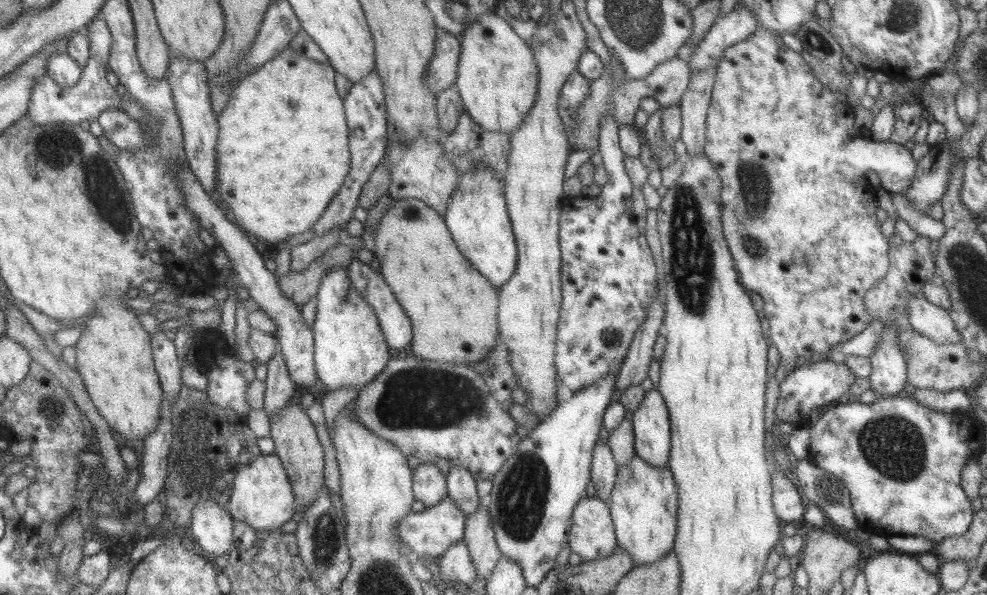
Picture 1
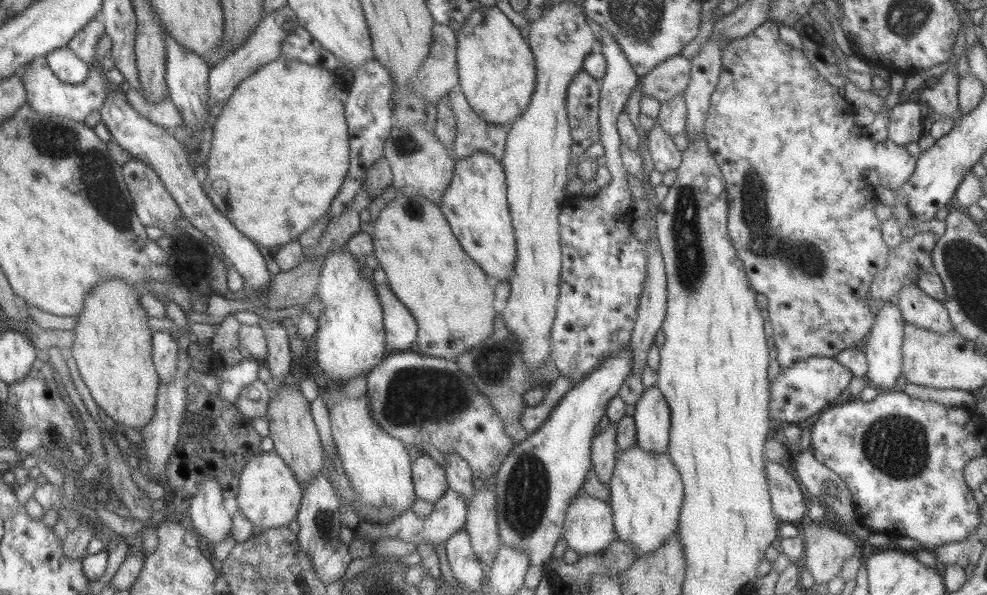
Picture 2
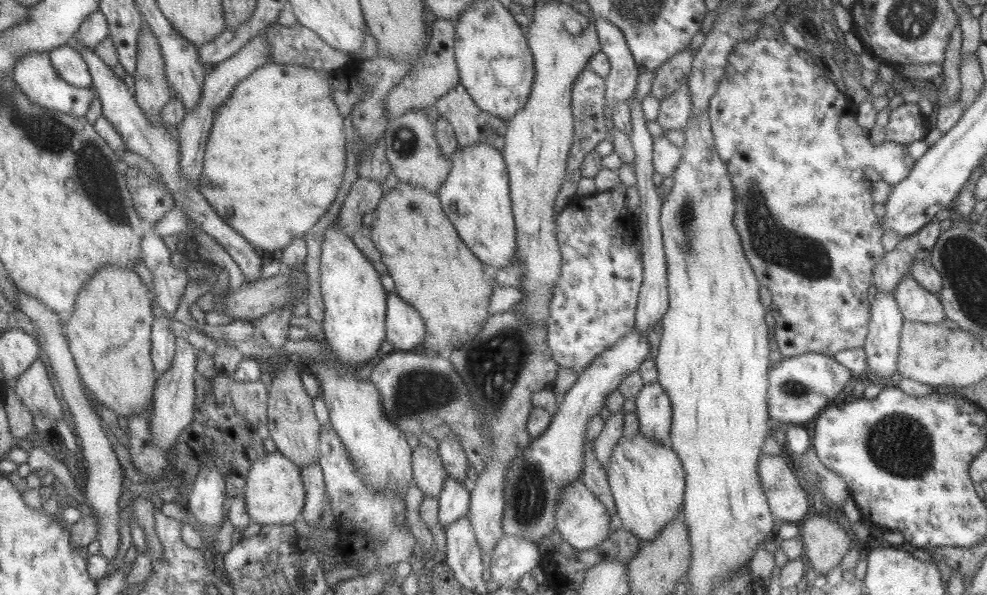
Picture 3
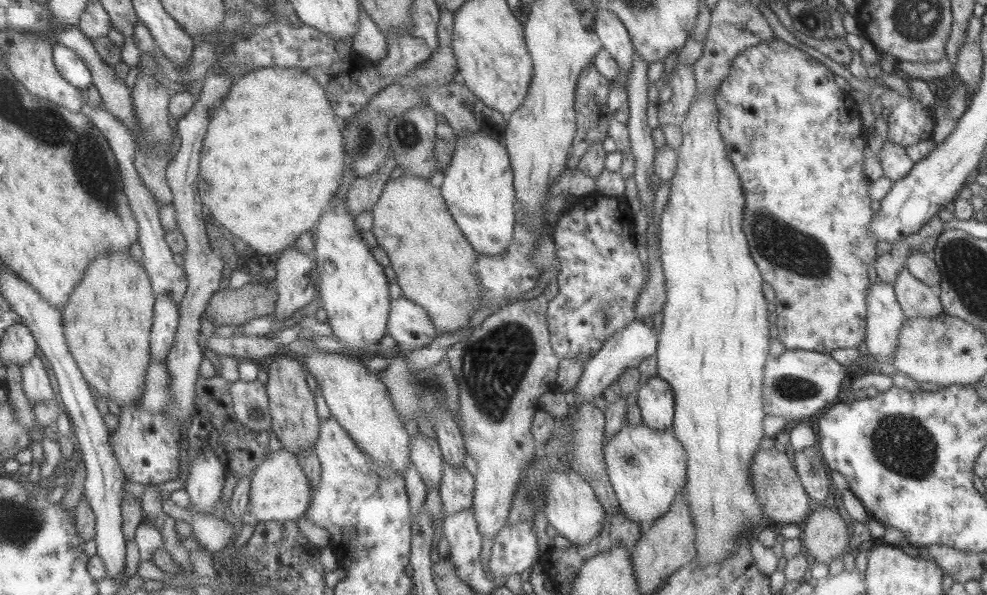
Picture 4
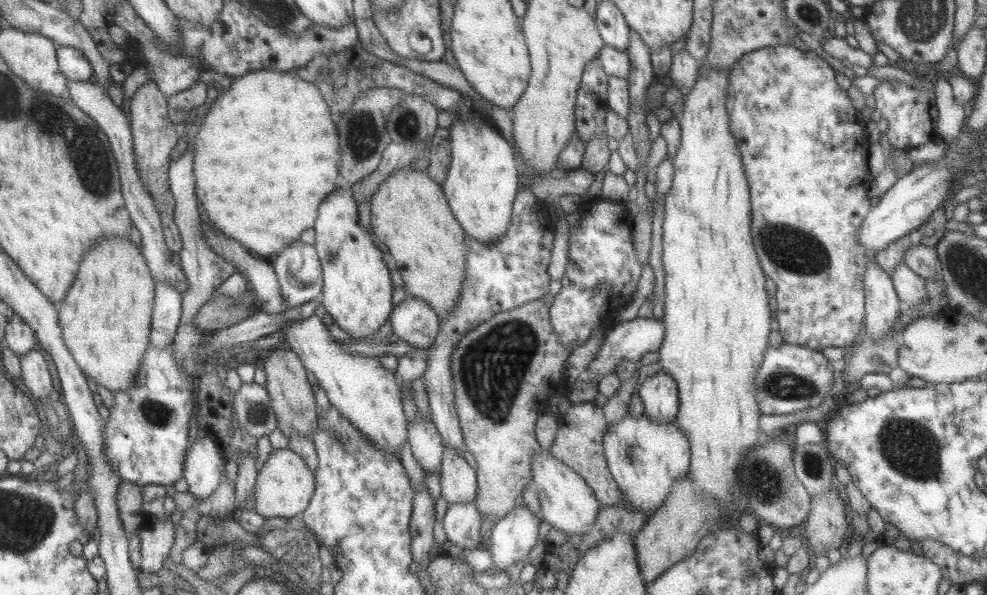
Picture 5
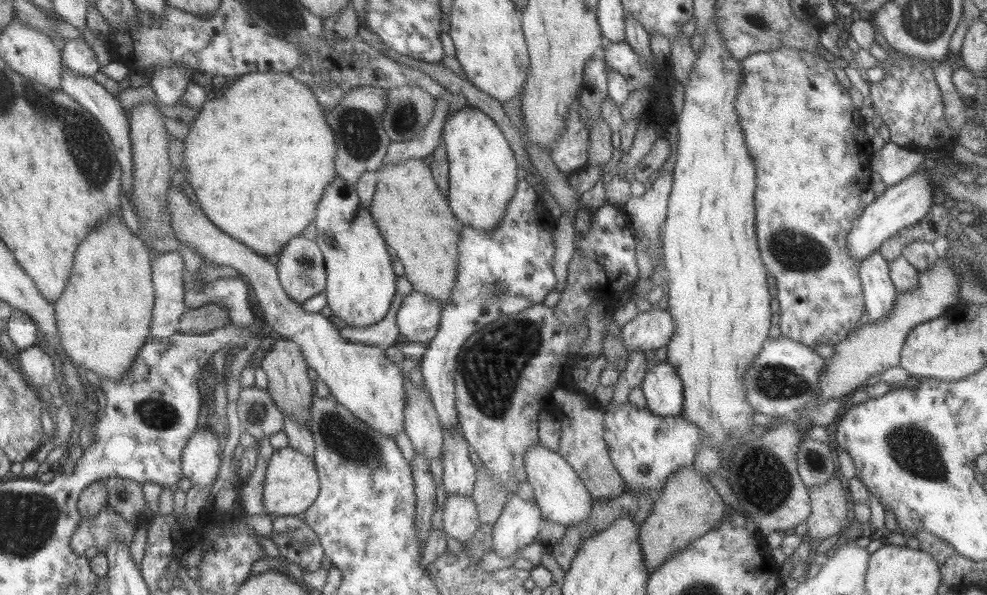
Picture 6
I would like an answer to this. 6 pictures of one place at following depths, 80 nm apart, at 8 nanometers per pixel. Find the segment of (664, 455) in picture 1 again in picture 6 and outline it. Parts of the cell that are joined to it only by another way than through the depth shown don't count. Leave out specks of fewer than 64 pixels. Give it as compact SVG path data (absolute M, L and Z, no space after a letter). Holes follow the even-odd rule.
M666 360L647 370L640 386L646 408L653 415L677 416L682 412L683 385Z

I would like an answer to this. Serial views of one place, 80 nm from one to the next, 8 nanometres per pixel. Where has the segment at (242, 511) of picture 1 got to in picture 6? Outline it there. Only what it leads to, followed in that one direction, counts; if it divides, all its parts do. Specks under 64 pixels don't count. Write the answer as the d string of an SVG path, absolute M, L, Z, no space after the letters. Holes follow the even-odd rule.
M289 446L274 450L269 458L262 485L262 505L267 515L300 516L313 502L319 490L314 461Z

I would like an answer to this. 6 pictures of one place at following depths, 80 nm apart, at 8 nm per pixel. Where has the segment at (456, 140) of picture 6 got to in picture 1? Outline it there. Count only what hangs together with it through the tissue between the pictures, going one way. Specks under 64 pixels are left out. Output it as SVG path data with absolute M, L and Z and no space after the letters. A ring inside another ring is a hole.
M488 166L459 174L457 189L450 196L442 216L459 252L496 289L504 285L516 269L517 245L504 197L504 181L499 180Z

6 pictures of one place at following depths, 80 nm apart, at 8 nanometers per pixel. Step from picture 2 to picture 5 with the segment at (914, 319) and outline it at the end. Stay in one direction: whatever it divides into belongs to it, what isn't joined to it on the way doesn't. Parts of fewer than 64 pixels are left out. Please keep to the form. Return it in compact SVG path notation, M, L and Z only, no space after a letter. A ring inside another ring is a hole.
M901 262L895 267L890 279L896 295L906 307L918 306L924 300L928 300L925 280L907 268L905 263Z

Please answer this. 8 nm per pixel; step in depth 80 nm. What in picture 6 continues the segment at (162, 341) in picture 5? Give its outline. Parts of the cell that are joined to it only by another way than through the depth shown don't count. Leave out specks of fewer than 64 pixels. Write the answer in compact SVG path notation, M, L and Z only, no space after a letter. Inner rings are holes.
M178 251L166 252L152 259L154 303L150 320L150 336L169 338L176 333L181 315L187 310L183 303L181 275L185 272Z

